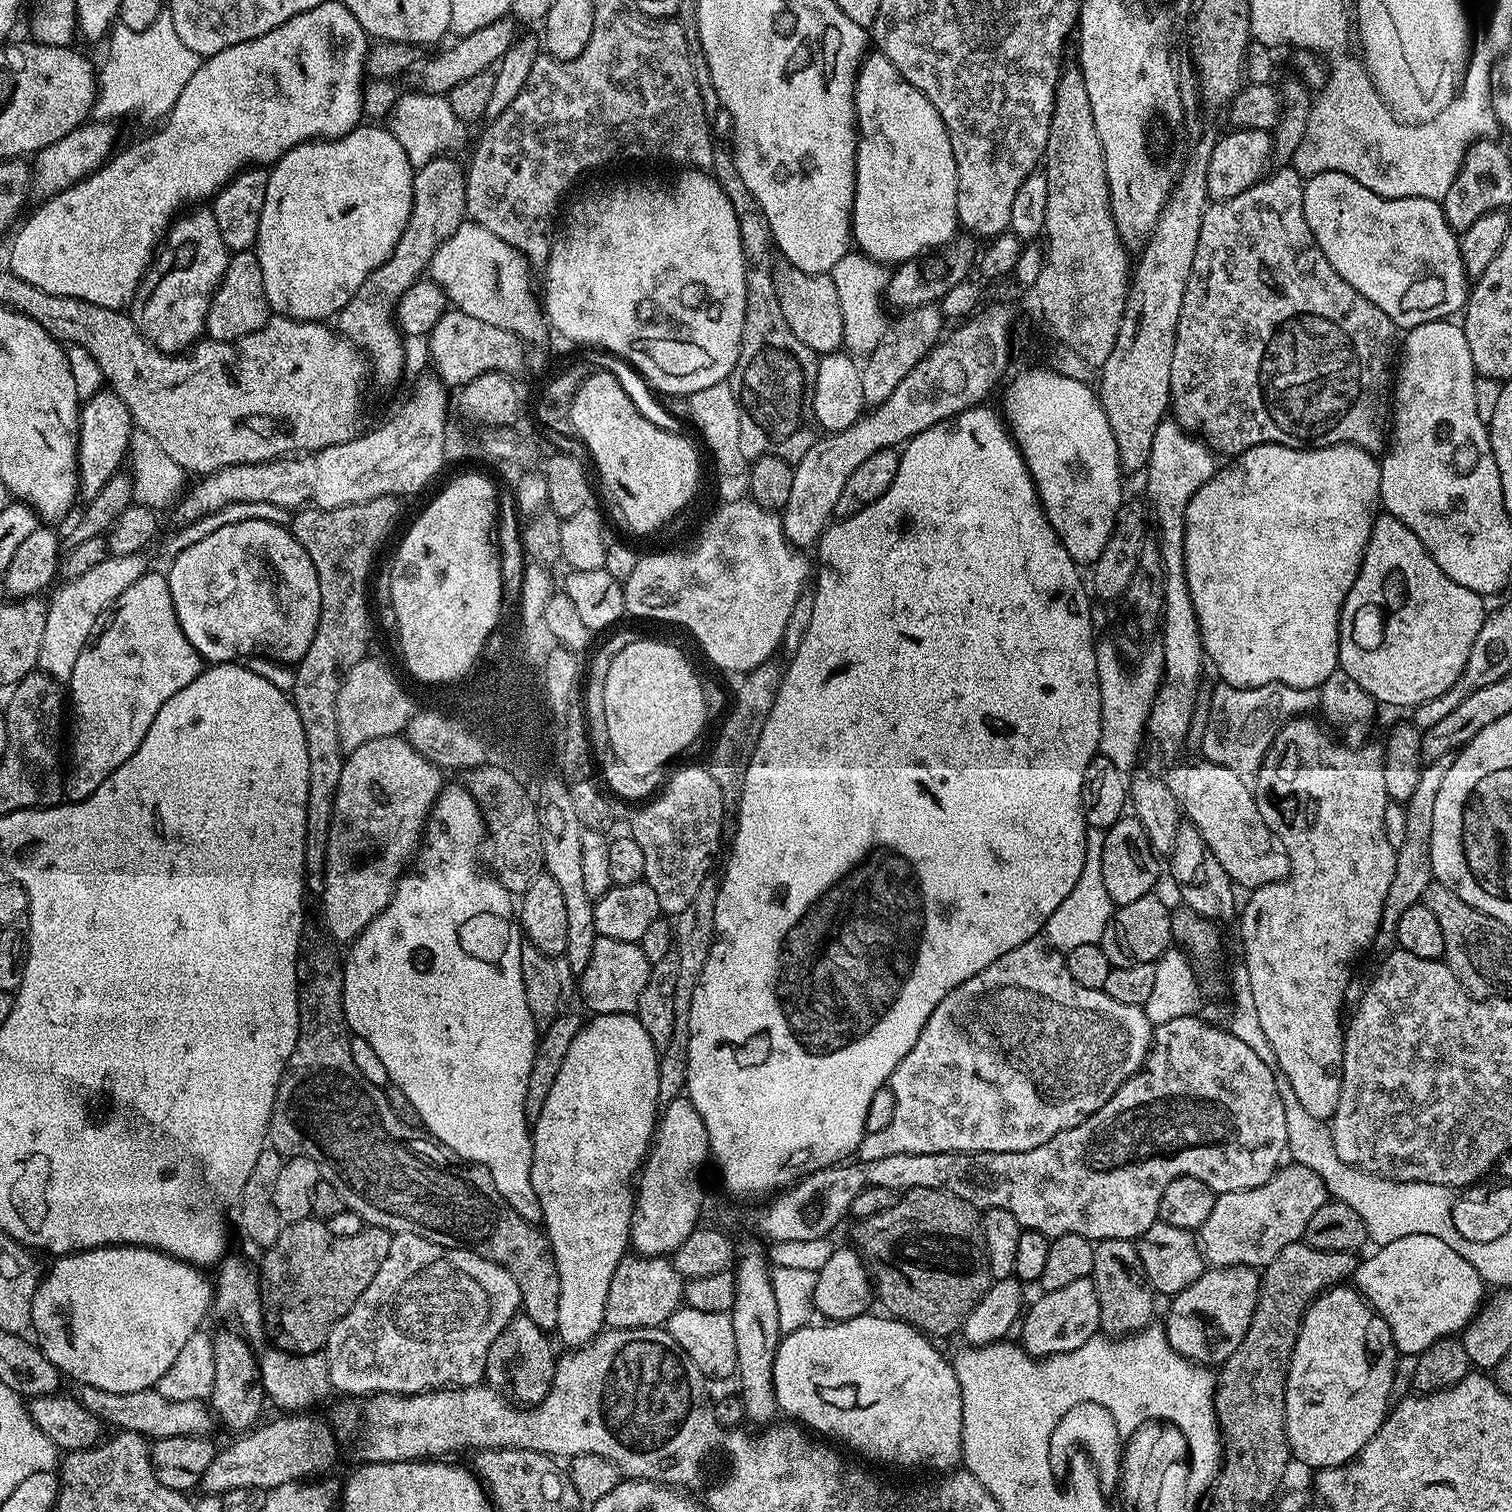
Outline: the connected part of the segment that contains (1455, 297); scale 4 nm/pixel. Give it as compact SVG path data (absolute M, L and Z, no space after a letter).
M1324 171L1322 174L1309 177L1303 188L1303 213L1306 217L1307 225L1310 226L1311 233L1314 234L1315 241L1318 242L1319 248L1327 258L1327 261L1333 266L1338 275L1354 290L1358 290L1368 301L1373 302L1388 318L1393 325L1400 330L1416 328L1424 325L1426 322L1440 319L1449 319L1456 315L1467 304L1468 294L1470 291L1470 278L1462 262L1459 237L1455 229L1446 222L1443 205L1434 199L1426 198L1398 198L1386 199L1381 195L1375 194L1360 182L1350 178L1348 174L1342 174L1341 171Z

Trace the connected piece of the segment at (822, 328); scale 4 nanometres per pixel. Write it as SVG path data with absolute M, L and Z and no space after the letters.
M780 262L773 267L772 281L778 306L782 306L782 318L798 342L817 354L832 352L843 345L842 306L838 306L838 286L834 286L829 273L806 274L798 266Z

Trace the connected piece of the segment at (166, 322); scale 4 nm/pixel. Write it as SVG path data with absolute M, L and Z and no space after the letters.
M196 206L188 211L172 221L152 263L148 265L143 283L156 285L149 290L144 301L139 301L140 309L134 312L141 334L155 348L173 354L191 349L205 335L204 323L212 293L224 276L230 255L226 242L222 242L218 222L214 222L211 207Z

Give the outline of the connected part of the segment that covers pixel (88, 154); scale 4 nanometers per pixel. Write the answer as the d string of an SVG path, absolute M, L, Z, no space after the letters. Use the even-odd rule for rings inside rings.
M96 118L91 122L79 124L77 128L70 130L70 134L58 138L58 142L35 153L33 160L36 161L31 161L30 164L32 169L31 195L40 196L39 198L57 196L62 190L84 179L88 173L96 171L113 151L112 143L116 140L116 130L110 124L113 123L104 118Z

